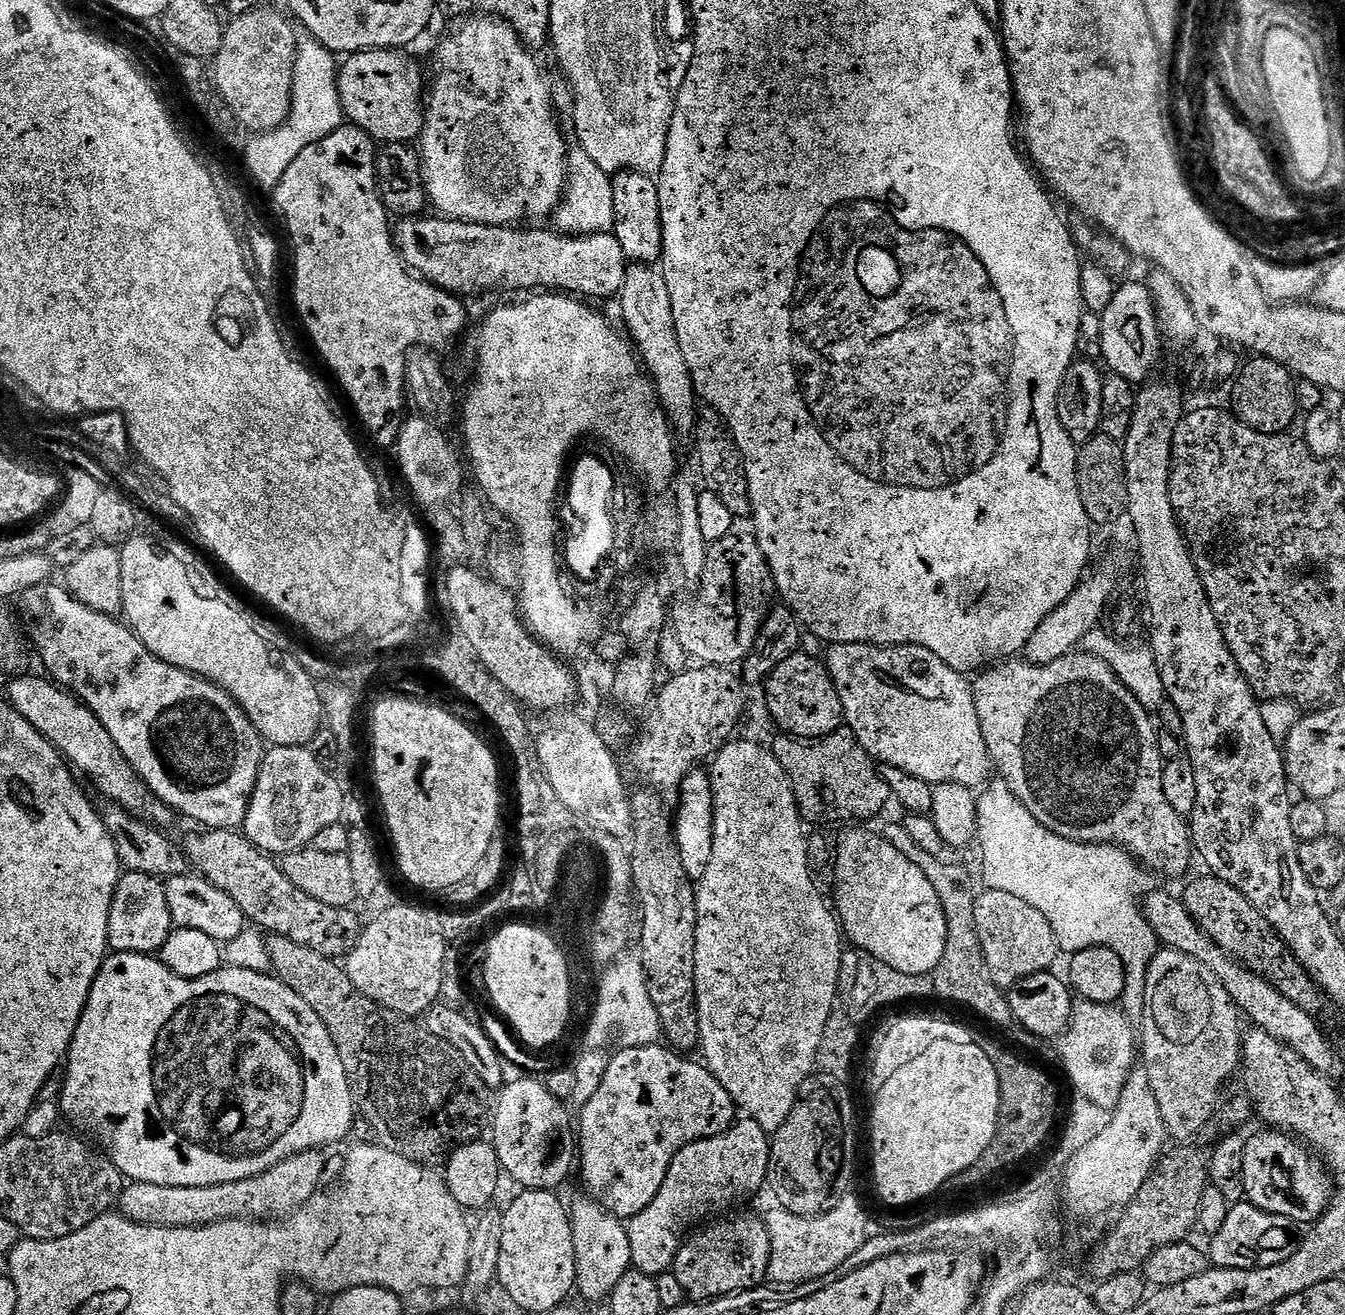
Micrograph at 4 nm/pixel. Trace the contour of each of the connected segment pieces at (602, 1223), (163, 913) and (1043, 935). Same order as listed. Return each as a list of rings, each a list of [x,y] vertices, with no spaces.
[[[587,1194],[574,1197],[572,1204],[570,1200],[570,1208],[568,1221],[572,1224],[572,1242],[576,1259],[575,1291],[580,1291],[584,1296],[603,1297],[630,1268],[631,1248],[627,1240],[625,1221],[601,1208],[600,1203]]]
[[[125,871],[116,884],[116,893],[112,895],[108,923],[109,949],[112,952],[159,953],[172,931],[172,925],[163,883],[155,876]]]
[[[993,888],[984,890],[984,900],[978,896],[976,898],[980,901],[980,908],[988,912],[988,916],[980,920],[980,929],[976,931],[976,937],[978,942],[984,940],[980,949],[982,954],[988,952],[984,957],[985,964],[992,964],[988,976],[996,976],[994,982],[1000,988],[1007,989],[1015,980],[1021,980],[1035,972],[1049,971],[1053,967],[1052,959],[1058,955],[1056,936],[1042,914],[1038,914],[1038,910],[1014,898],[1014,894],[1006,894]]]

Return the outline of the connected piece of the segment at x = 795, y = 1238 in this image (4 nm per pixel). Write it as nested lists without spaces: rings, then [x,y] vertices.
[[[845,1190],[835,1206],[820,1216],[796,1216],[781,1208],[775,1211],[774,1220],[769,1219],[766,1224],[772,1237],[769,1265],[774,1268],[780,1266],[784,1282],[788,1284],[802,1276],[814,1279],[834,1272],[850,1254],[860,1248],[870,1230],[860,1200],[852,1190]]]

